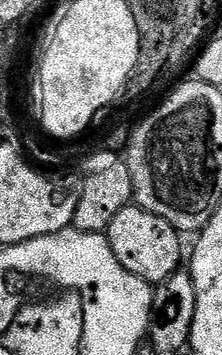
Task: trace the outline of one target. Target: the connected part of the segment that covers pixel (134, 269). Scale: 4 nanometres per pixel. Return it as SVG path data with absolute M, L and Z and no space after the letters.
M124 208L122 214L118 214L114 222L110 222L106 235L114 250L114 258L122 262L127 272L142 278L147 284L158 285L181 267L181 233L174 226L170 226L166 218L158 218L158 214L150 214L145 208Z

